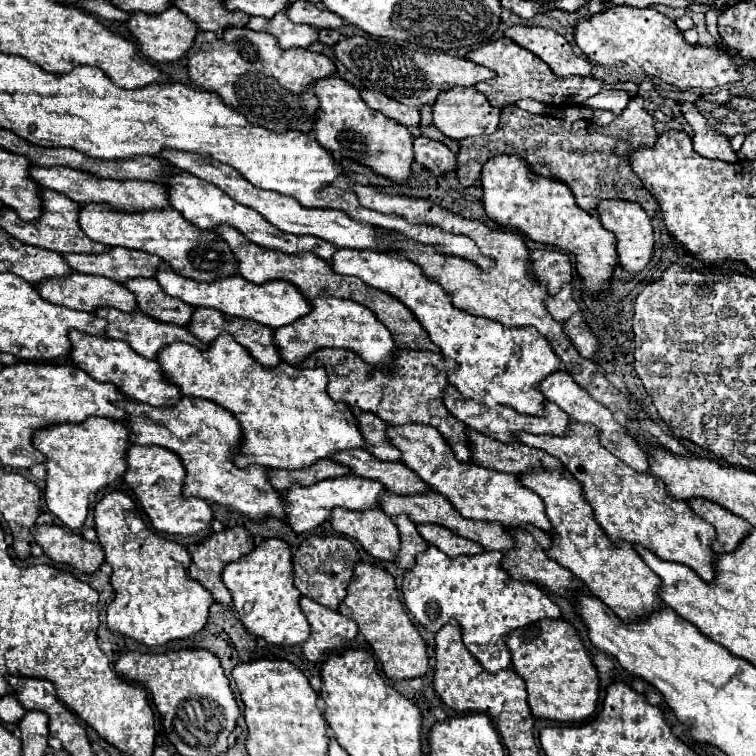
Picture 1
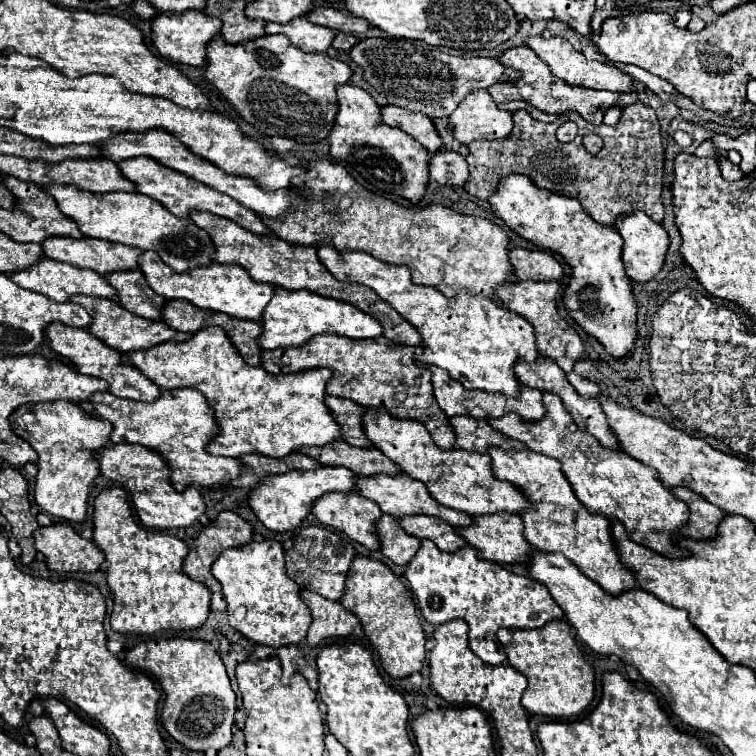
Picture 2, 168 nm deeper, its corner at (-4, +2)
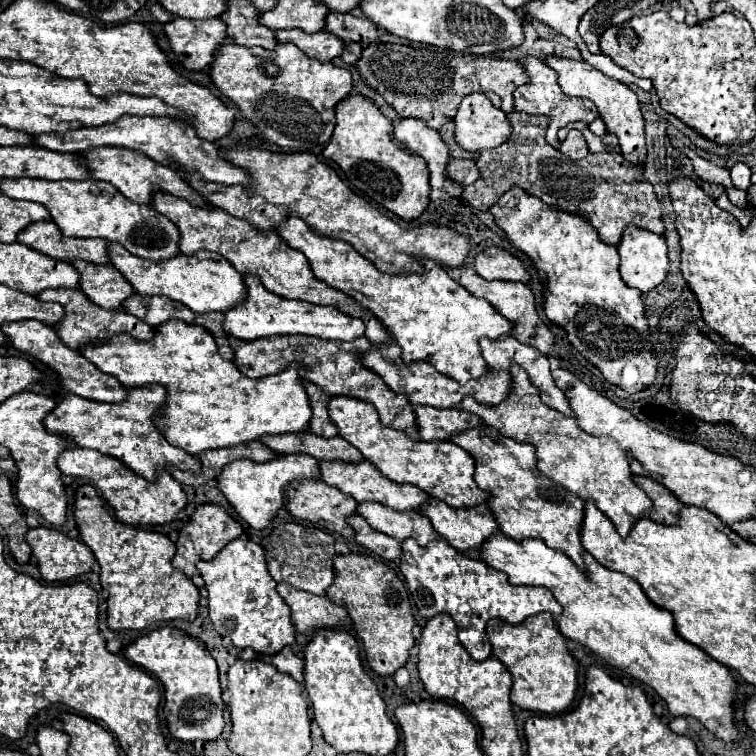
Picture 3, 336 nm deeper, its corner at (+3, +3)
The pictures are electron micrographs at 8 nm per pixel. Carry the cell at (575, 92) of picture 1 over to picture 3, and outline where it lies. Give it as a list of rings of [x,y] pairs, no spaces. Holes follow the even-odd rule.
[[[525,57],[521,59],[521,65],[523,69],[527,71],[529,75],[529,83],[525,87],[519,87],[515,93],[513,93],[513,99],[515,99],[515,111],[523,111],[523,113],[529,113],[529,115],[547,115],[551,119],[547,131],[546,141],[551,145],[551,139],[559,141],[557,133],[561,127],[565,127],[567,123],[573,123],[573,121],[583,121],[583,123],[591,123],[593,119],[599,117],[599,113],[595,113],[595,103],[593,101],[587,101],[587,99],[575,99],[575,97],[569,97],[565,93],[561,93],[559,89],[559,83],[557,83],[557,75],[553,73],[553,69],[549,65],[545,65],[541,59],[535,59],[535,57]]]

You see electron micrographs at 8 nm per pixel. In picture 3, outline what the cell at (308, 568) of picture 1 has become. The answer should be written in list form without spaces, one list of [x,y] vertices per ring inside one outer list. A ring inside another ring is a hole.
[[[279,523],[269,535],[269,543],[265,545],[269,573],[277,583],[287,583],[297,589],[309,591],[313,595],[325,595],[327,587],[333,583],[333,557],[335,537],[315,525],[303,523]]]

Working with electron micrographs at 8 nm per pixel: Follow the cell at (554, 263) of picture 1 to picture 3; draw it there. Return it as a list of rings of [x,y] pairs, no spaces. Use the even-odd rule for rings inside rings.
[[[489,247],[475,257],[475,271],[485,277],[487,281],[501,279],[501,281],[521,281],[527,283],[531,279],[529,269],[525,267],[523,259],[511,255],[501,247]]]

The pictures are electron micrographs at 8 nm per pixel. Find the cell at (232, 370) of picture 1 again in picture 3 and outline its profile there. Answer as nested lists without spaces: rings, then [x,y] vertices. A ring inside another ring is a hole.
[[[169,321],[157,327],[159,333],[151,341],[135,341],[127,335],[113,337],[111,341],[99,347],[87,347],[81,353],[93,361],[103,373],[113,375],[121,381],[123,387],[143,387],[149,383],[161,383],[167,389],[167,403],[163,415],[157,419],[159,429],[171,441],[171,445],[179,445],[191,455],[199,455],[209,449],[233,447],[249,441],[259,441],[265,435],[281,435],[281,433],[303,433],[309,431],[311,425],[311,407],[309,397],[303,387],[301,369],[303,365],[289,365],[283,373],[267,375],[261,379],[245,377],[231,361],[225,361],[219,351],[217,343],[207,333],[207,329],[199,325],[189,325],[185,321]]]

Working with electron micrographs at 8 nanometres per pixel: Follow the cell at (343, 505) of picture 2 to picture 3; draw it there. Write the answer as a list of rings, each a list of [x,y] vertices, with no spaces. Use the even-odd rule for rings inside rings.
[[[319,479],[295,485],[295,489],[291,489],[291,505],[287,509],[301,521],[315,523],[353,541],[355,531],[347,523],[347,517],[357,513],[357,505],[359,503],[353,497]]]

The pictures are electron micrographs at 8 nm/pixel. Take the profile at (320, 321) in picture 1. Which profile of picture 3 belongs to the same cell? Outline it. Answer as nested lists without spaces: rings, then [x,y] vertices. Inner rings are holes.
[[[245,275],[249,297],[243,305],[225,313],[225,331],[237,339],[253,341],[271,335],[311,335],[331,341],[355,341],[365,335],[365,323],[341,313],[331,305],[313,305],[299,299],[279,297],[263,287],[257,275]]]

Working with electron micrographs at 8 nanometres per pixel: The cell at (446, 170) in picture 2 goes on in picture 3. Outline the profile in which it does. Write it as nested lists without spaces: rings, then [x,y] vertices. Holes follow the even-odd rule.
[[[449,159],[447,177],[451,181],[455,181],[457,185],[467,187],[475,179],[479,179],[479,171],[477,171],[477,165],[471,159]]]

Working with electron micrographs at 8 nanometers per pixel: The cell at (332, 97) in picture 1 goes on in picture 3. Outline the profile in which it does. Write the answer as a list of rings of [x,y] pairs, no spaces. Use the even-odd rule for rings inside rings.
[[[349,93],[335,105],[337,125],[323,157],[335,161],[351,185],[363,191],[369,199],[393,211],[401,219],[417,219],[429,203],[429,171],[423,157],[409,153],[391,137],[391,123],[383,117],[377,105],[361,95]]]

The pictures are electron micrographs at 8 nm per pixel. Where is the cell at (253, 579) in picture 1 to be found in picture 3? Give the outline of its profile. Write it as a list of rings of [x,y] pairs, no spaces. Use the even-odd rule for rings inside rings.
[[[241,535],[233,541],[229,541],[215,559],[211,561],[199,561],[197,569],[205,581],[207,593],[209,593],[209,617],[213,621],[213,627],[219,635],[225,635],[233,641],[235,647],[245,649],[251,647],[257,653],[275,655],[283,647],[291,645],[295,641],[295,623],[291,621],[291,609],[277,593],[277,583],[269,575],[269,567],[265,561],[265,549],[257,543],[253,543],[249,537]]]

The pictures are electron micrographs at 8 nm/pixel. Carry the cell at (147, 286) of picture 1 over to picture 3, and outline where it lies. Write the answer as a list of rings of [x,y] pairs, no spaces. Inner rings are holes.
[[[71,261],[81,273],[81,291],[103,309],[123,309],[123,303],[135,293],[127,279],[111,265],[95,265],[87,261]]]

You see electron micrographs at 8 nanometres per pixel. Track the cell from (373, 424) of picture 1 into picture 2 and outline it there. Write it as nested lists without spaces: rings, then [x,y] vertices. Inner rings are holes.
[[[326,394],[326,406],[330,408],[334,420],[338,426],[342,426],[342,440],[358,446],[358,448],[372,448],[372,442],[362,432],[362,414],[364,408],[356,402],[350,402],[346,398],[336,398]]]

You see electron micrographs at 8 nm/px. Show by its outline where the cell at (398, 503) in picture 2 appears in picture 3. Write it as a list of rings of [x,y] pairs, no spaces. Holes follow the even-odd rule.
[[[321,461],[321,465],[323,465],[323,481],[327,485],[333,485],[333,487],[341,489],[343,493],[351,495],[359,503],[377,501],[385,507],[395,509],[395,511],[419,511],[423,505],[427,505],[431,501],[431,497],[427,493],[423,493],[419,487],[409,485],[409,483],[395,483],[395,481],[387,479],[369,461],[361,461],[357,465],[355,463],[341,463],[341,461]]]

